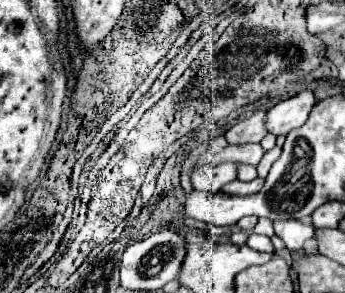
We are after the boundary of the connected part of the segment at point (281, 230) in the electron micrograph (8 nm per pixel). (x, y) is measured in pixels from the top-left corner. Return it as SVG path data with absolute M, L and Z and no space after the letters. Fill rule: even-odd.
M300 220L274 222L274 230L276 230L276 236L282 238L282 242L286 244L286 248L290 252L302 250L304 242L314 238L314 226L312 224L304 224Z

